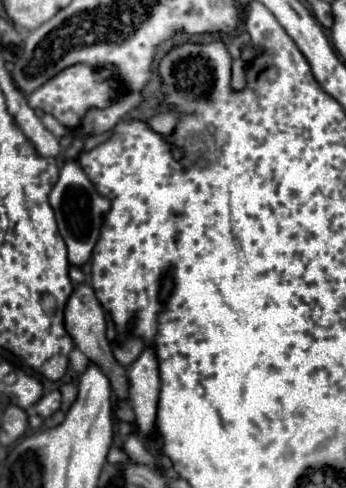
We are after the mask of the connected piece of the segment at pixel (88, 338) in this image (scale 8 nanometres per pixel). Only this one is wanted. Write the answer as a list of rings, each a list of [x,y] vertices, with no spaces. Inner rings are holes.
[[[79,284],[75,286],[69,302],[67,302],[67,308],[65,308],[65,328],[67,332],[71,334],[75,346],[91,360],[95,362],[105,374],[107,378],[111,380],[111,386],[113,386],[113,394],[117,400],[127,400],[127,394],[129,394],[129,378],[127,378],[127,368],[123,364],[119,364],[113,356],[113,350],[111,350],[111,344],[107,342],[105,338],[105,312],[103,312],[103,306],[99,304],[93,288],[89,284]]]

